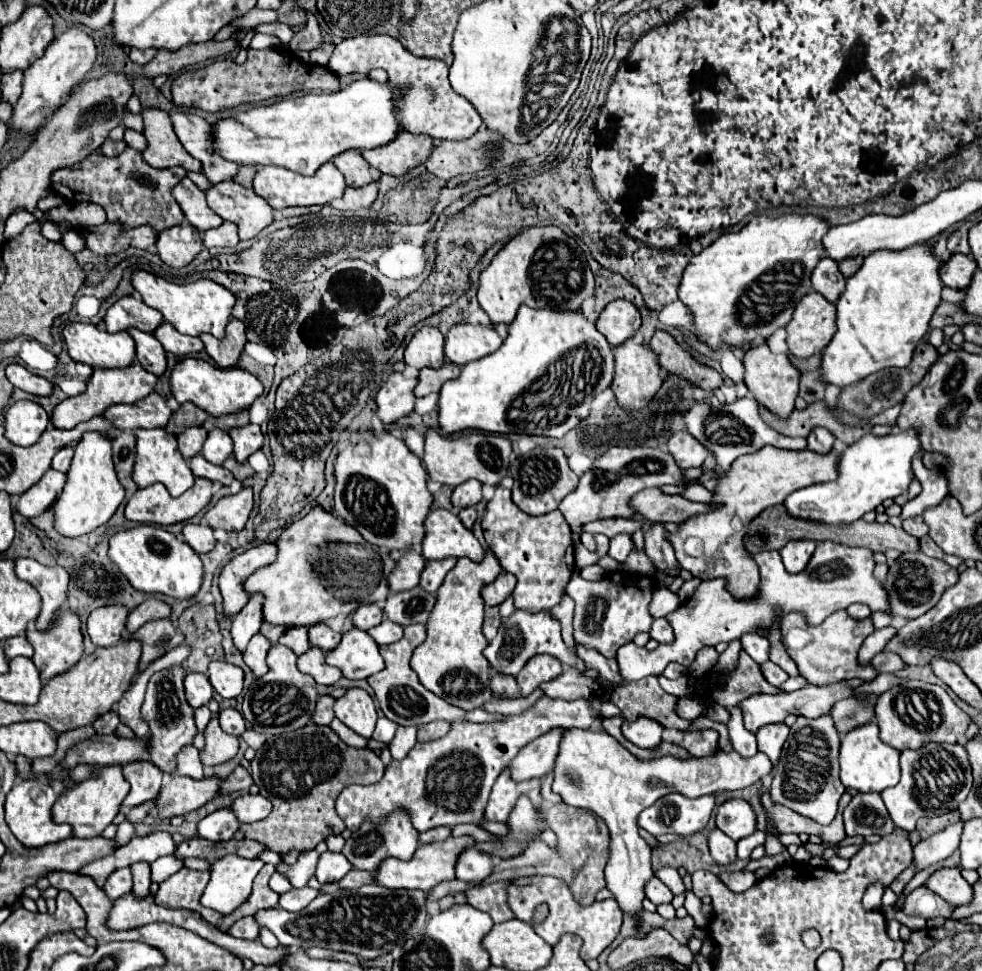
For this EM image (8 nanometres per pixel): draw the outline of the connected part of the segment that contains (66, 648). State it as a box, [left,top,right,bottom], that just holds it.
[27,609,83,681]

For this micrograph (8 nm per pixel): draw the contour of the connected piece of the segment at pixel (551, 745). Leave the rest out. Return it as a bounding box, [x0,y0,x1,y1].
[507,729,563,784]

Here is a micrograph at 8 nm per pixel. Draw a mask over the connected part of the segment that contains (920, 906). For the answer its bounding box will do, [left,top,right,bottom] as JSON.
[903,887,955,919]

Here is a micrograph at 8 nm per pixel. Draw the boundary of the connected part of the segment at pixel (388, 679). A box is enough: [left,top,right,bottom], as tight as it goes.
[367,625,465,727]

